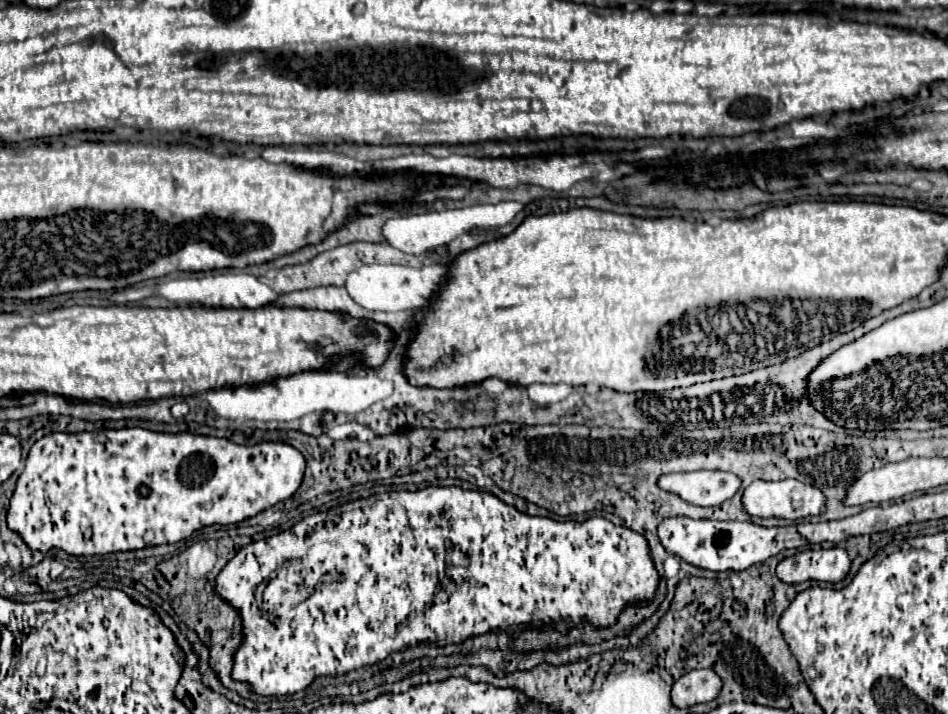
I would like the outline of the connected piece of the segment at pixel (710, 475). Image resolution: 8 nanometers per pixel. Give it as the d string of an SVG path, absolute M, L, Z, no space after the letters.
M691 471L691 473L669 473L659 477L659 487L677 493L681 499L693 505L721 505L731 499L741 479L729 471Z

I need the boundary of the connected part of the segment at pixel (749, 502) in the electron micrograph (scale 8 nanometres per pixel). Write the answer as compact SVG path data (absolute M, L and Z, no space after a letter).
M783 479L783 481L753 481L743 493L743 505L749 515L757 517L781 517L789 521L805 519L807 515L821 515L821 507L827 503L827 497L813 485Z

